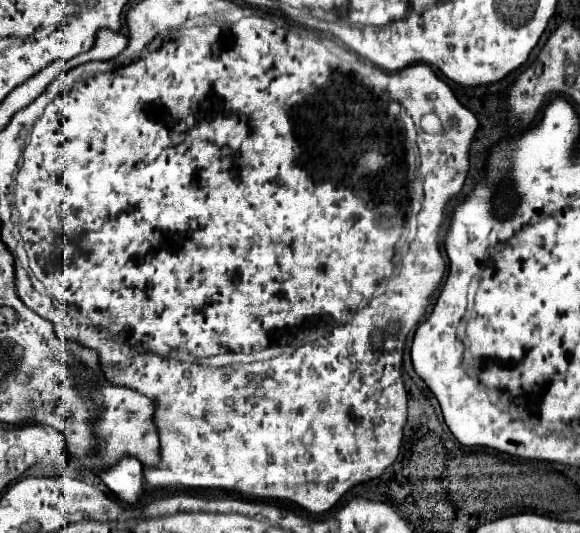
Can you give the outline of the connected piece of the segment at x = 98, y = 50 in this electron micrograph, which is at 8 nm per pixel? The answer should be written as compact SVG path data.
M98 30L96 32L96 40L92 50L84 52L84 58L88 58L88 62L92 60L110 60L116 58L128 44L128 38L120 32L112 32L112 30Z

